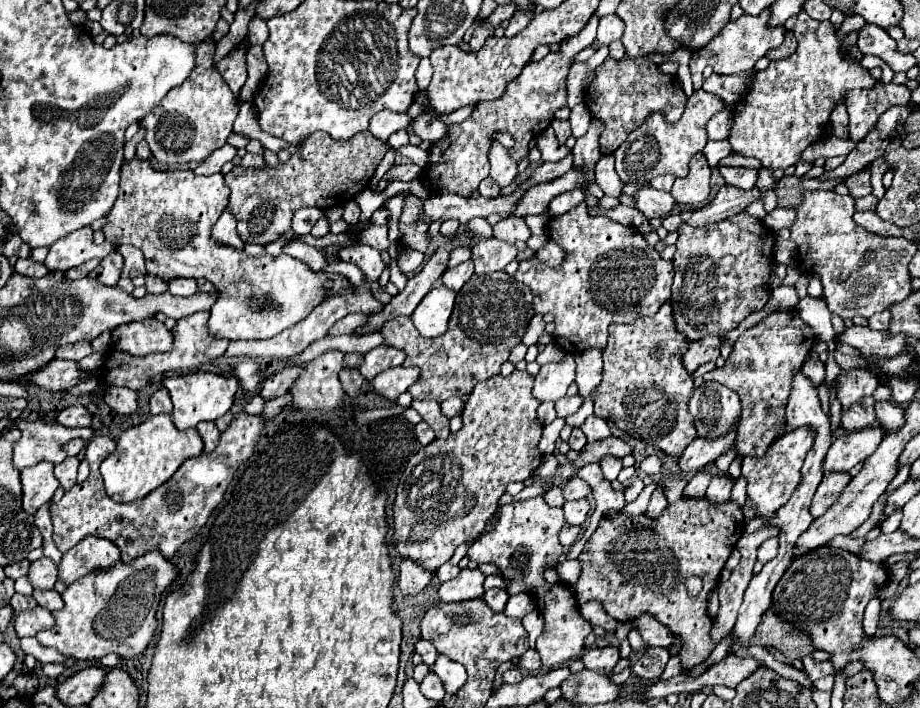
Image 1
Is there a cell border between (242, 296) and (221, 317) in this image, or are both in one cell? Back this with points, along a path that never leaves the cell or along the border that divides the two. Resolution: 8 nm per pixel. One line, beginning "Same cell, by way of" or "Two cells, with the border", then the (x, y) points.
Same cell, by way of (231, 305)

